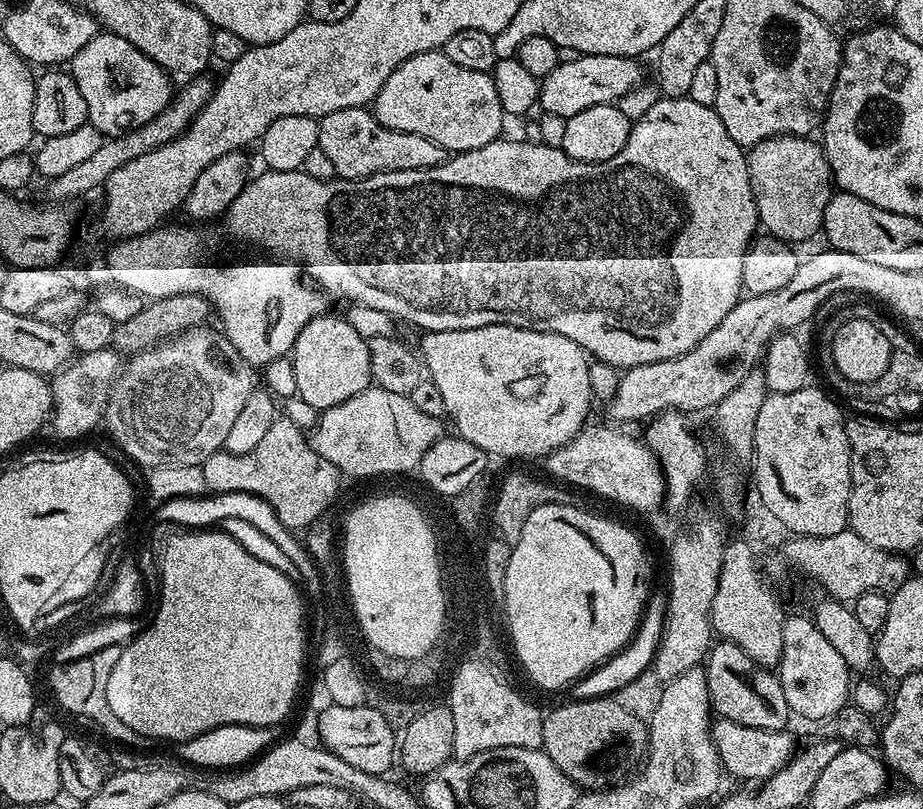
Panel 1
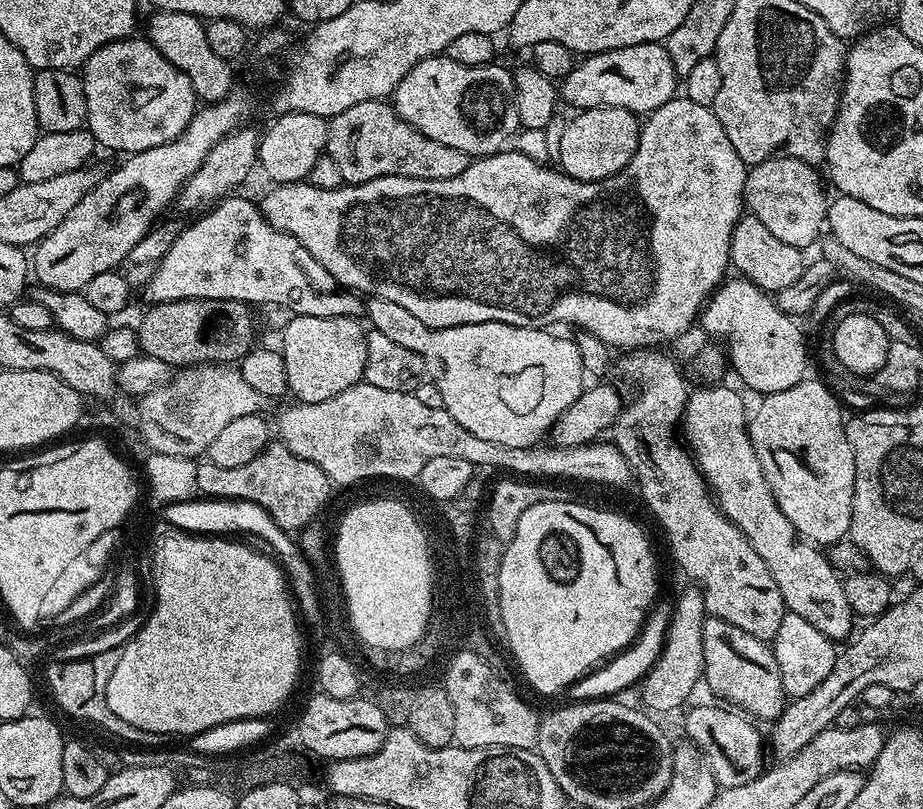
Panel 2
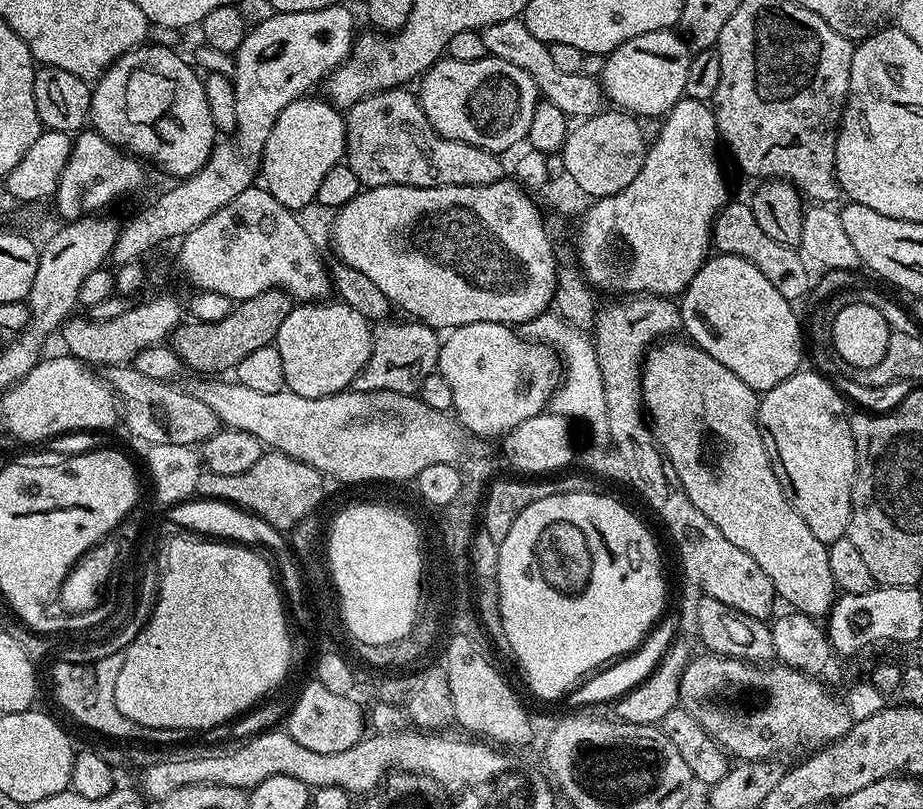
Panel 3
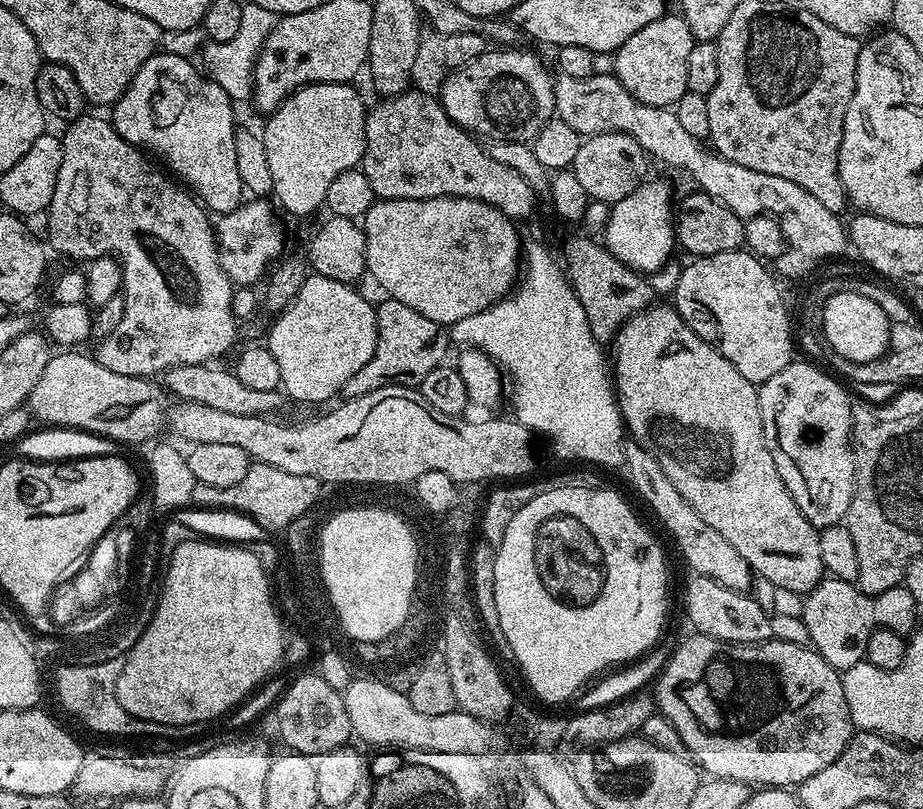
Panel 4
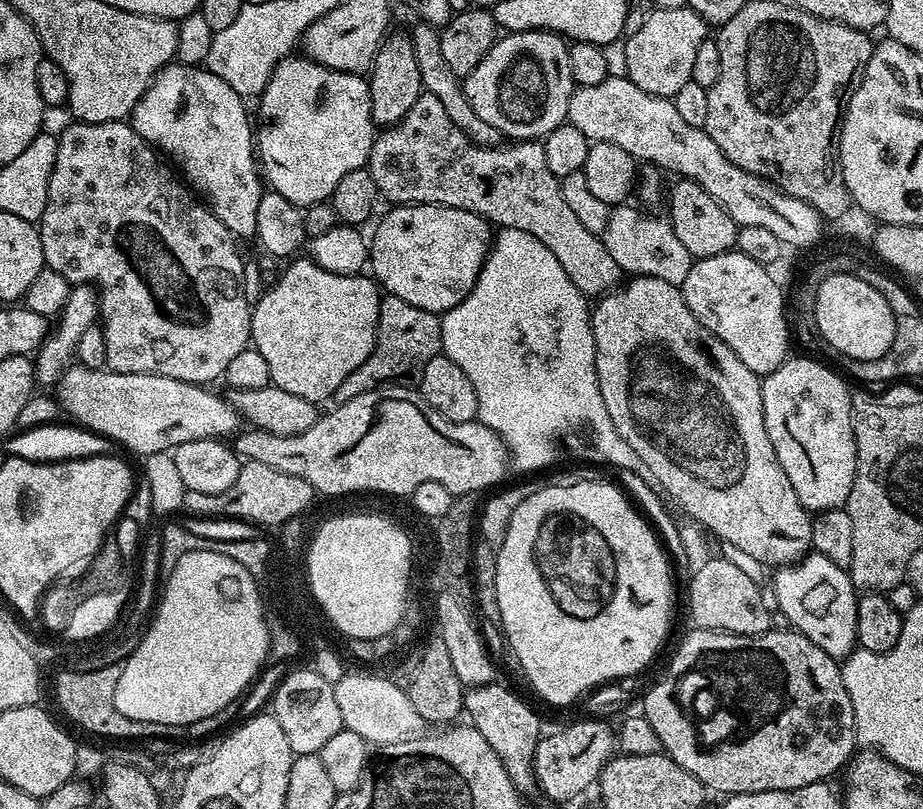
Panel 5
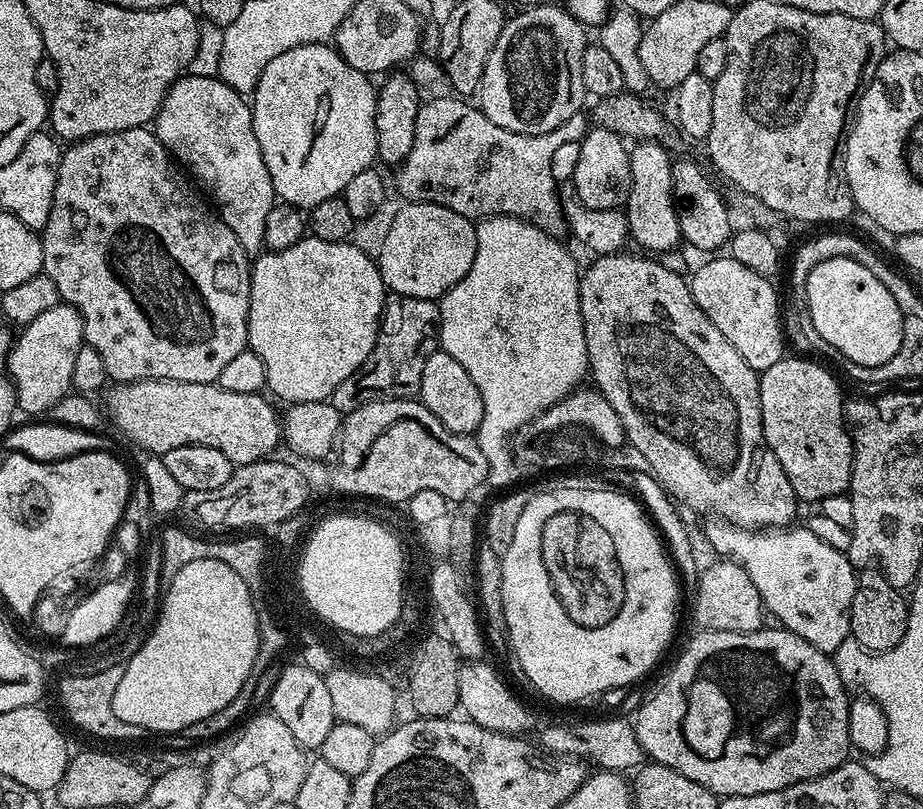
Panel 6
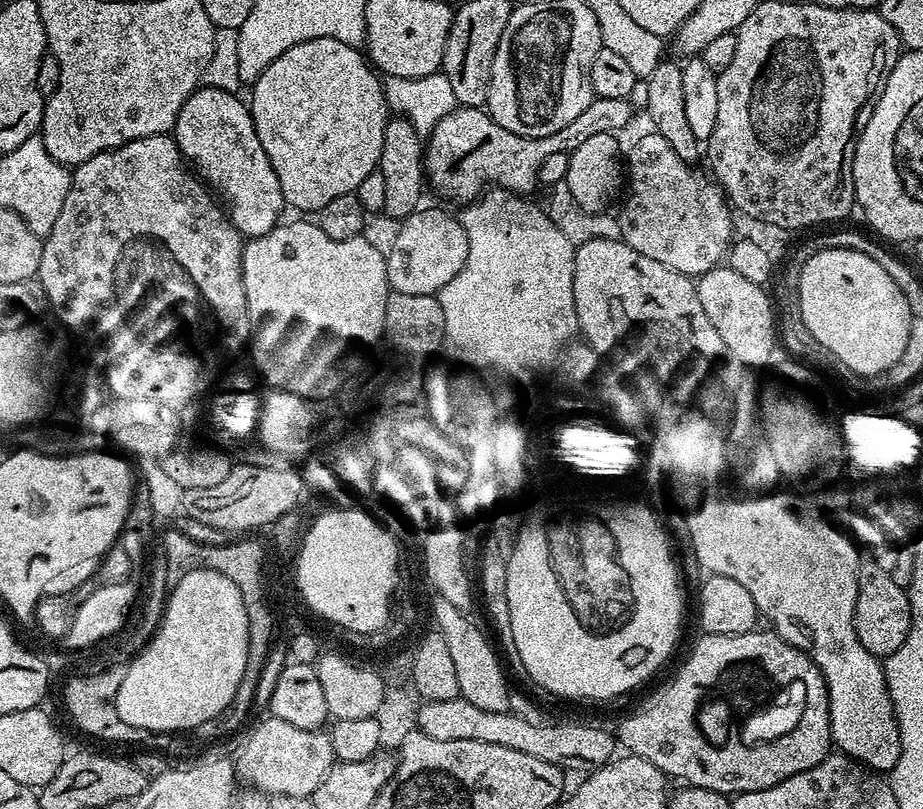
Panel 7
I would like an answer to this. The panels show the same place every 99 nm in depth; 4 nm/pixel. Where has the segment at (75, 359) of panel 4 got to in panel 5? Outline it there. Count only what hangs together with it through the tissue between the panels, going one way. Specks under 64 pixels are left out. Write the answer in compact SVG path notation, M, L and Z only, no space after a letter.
M69 366L58 385L58 399L61 409L65 413L69 412L77 425L112 440L120 448L129 448L130 451L137 452L137 457L143 458L150 454L167 452L182 442L235 437L241 431L242 417L223 395L219 396L218 393L211 392L212 390L203 384L191 384L158 374L130 374L104 368Z

